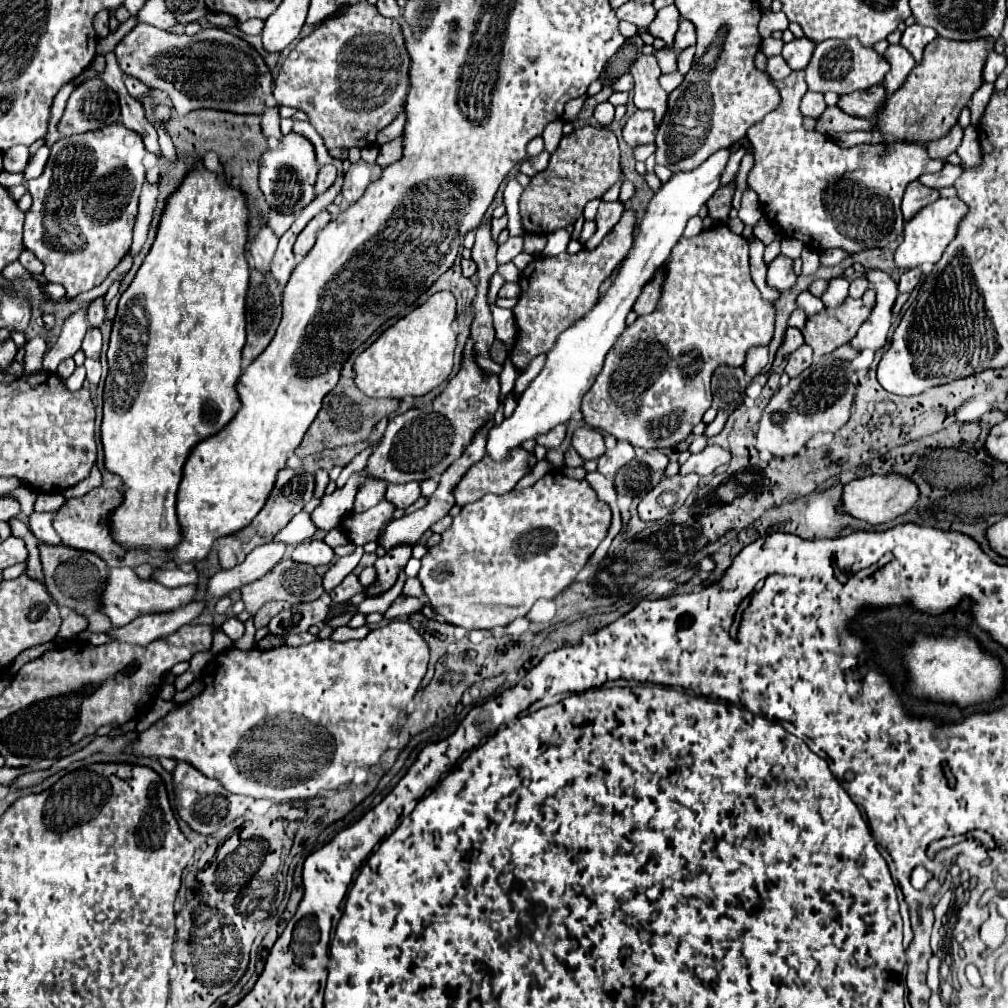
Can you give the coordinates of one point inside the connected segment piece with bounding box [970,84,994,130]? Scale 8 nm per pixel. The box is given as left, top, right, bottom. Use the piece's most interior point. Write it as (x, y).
(981, 98)

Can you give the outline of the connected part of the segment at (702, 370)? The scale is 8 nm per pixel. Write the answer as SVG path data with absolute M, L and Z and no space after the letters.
M718 224L714 228L708 228L704 232L700 232L698 236L692 238L680 238L678 244L674 246L670 260L666 264L666 276L664 276L664 284L662 284L662 298L658 300L658 306L654 312L638 316L634 324L626 326L626 330L618 336L616 344L612 346L612 350L606 354L604 366L600 370L600 374L596 376L594 386L586 392L584 400L582 400L582 414L584 414L584 422L592 428L598 428L602 432L608 432L620 440L630 442L632 446L640 446L646 450L654 450L654 448L664 448L664 446L676 446L682 440L686 440L694 426L702 422L702 416L706 414L706 410L712 406L712 390L710 390L710 378L716 372L716 368L720 366L744 366L746 360L746 352L750 348L756 346L768 346L774 334L774 306L764 302L760 296L760 290L756 288L756 284L752 282L750 276L750 252L748 252L748 240L742 234L734 234L726 224Z

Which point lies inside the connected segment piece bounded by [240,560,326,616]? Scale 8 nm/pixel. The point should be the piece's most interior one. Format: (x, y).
(290, 581)

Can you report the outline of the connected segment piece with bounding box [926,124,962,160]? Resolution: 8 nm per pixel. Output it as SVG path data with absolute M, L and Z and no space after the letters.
M956 124L946 136L938 138L938 140L930 140L926 142L926 150L930 158L938 158L938 160L946 160L952 152L956 152L956 148L962 142L962 128Z

